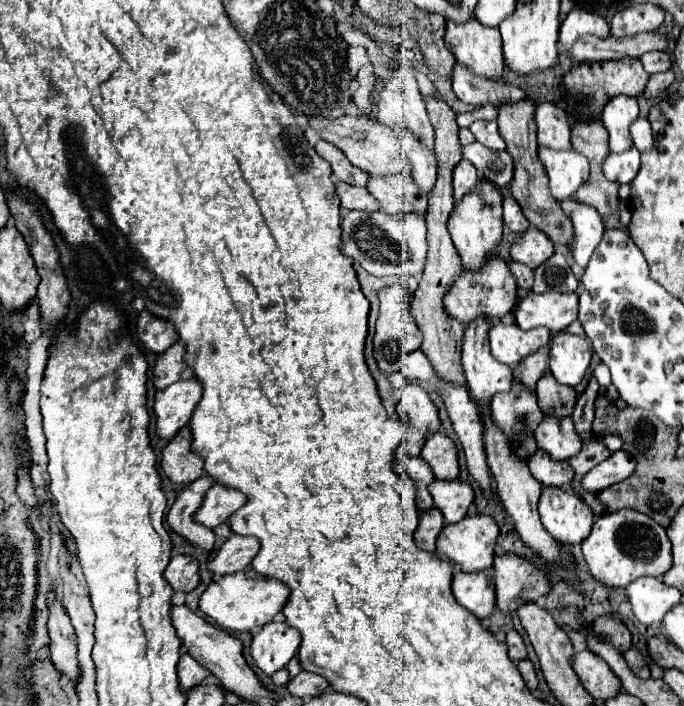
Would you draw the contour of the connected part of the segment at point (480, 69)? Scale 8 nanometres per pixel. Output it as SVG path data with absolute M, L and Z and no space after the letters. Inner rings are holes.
M470 20L468 24L446 24L446 46L474 76L486 80L502 80L504 56L502 38L498 30L484 28L480 22Z

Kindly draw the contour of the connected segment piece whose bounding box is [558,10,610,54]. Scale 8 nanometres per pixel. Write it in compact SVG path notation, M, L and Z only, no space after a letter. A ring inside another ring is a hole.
M570 12L566 16L566 20L560 26L560 50L564 54L568 54L572 50L572 44L580 38L580 36L598 36L598 38L608 38L610 36L610 26L602 16L596 16L594 12Z

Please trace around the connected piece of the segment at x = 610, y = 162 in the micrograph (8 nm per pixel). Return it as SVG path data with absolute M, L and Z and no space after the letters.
M630 148L630 152L622 154L610 154L608 160L604 160L606 178L618 184L630 184L638 170L640 170L640 152L636 148Z

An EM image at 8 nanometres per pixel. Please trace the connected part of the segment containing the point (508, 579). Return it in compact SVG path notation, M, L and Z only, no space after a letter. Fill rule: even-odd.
M514 554L494 558L496 606L502 614L512 614L528 602L536 602L548 592L548 580L528 560Z

